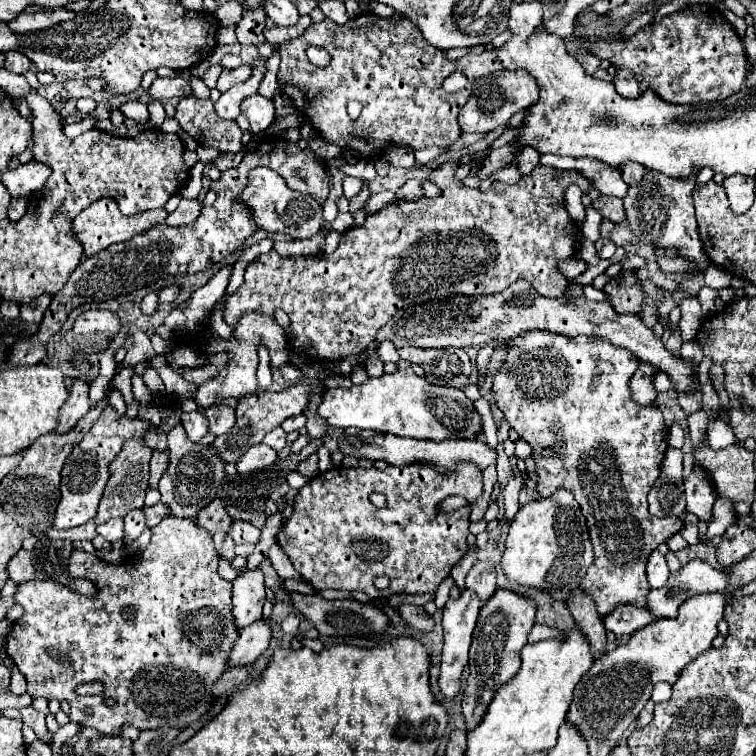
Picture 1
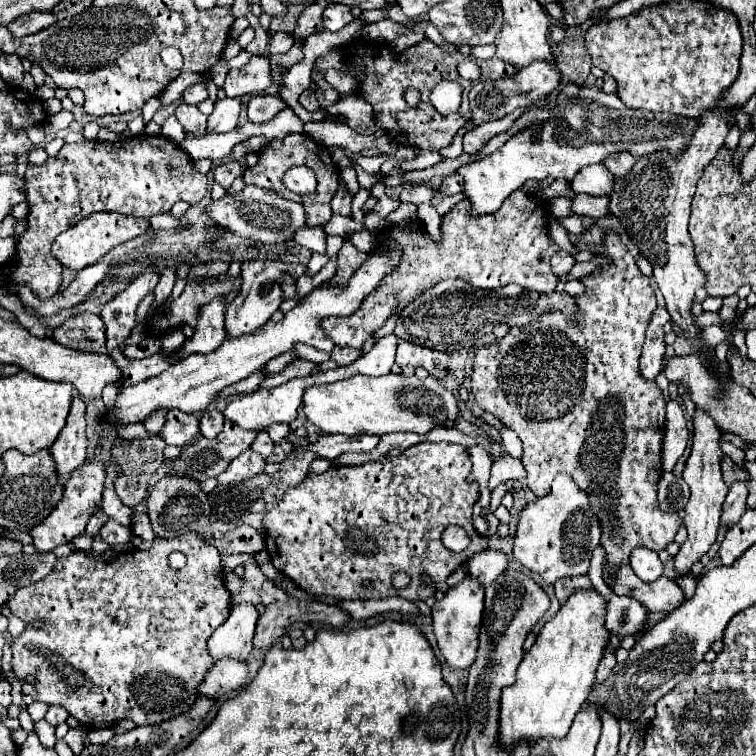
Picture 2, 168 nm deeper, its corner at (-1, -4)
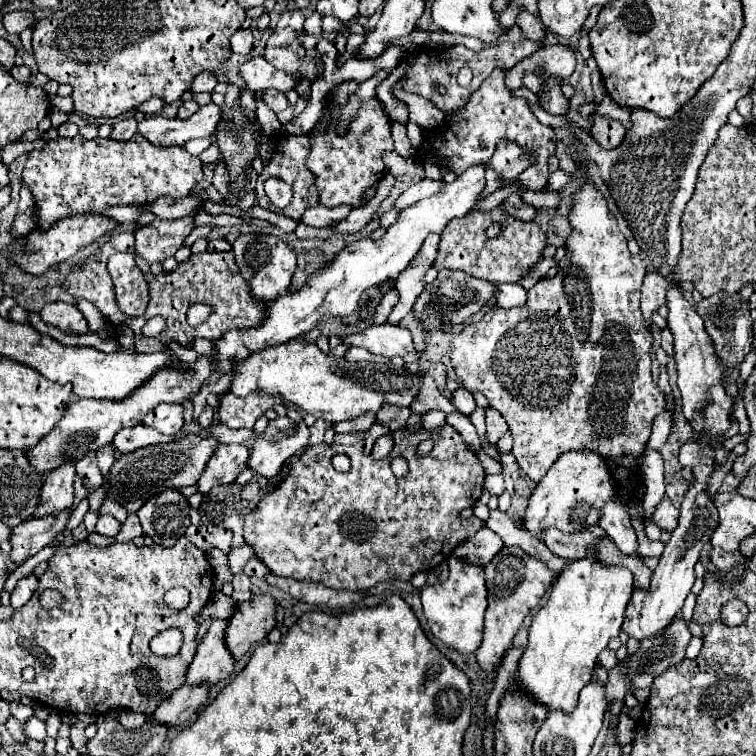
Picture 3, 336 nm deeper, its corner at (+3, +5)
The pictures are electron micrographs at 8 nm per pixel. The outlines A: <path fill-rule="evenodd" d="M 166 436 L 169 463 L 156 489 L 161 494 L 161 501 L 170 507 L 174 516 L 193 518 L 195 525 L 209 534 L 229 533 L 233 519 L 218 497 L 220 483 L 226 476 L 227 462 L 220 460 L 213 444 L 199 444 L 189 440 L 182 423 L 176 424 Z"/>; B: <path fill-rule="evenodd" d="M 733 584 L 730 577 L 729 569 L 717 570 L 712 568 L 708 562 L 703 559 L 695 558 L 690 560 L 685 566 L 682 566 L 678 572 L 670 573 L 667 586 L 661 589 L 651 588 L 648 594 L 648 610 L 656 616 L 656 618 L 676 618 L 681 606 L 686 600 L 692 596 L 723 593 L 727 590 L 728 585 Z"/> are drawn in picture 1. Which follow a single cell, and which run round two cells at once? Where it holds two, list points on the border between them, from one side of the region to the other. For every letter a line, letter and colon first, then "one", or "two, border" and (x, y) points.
A: two, border (218, 497), (213, 498), (207, 503), (194, 518)
B: one

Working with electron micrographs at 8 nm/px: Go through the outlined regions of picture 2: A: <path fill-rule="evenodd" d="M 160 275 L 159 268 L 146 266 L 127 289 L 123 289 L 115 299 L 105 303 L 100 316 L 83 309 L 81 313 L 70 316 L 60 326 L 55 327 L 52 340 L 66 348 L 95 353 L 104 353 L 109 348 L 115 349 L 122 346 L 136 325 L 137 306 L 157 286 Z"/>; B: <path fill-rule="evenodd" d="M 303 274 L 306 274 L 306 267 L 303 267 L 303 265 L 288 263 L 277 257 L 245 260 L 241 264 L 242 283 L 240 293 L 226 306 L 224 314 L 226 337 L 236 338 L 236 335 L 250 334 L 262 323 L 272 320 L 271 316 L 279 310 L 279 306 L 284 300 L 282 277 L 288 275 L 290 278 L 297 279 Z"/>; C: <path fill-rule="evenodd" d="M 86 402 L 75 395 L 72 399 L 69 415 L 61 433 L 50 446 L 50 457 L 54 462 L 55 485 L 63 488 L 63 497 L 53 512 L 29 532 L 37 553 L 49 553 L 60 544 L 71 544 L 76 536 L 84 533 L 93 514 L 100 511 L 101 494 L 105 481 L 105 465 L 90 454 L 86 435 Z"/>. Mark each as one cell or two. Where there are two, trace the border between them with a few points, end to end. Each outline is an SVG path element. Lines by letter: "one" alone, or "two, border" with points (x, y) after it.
A: two, border (100, 316), (105, 330), (105, 346), (107, 349)
B: one
C: two, border (89, 457), (74, 472), (62, 487)

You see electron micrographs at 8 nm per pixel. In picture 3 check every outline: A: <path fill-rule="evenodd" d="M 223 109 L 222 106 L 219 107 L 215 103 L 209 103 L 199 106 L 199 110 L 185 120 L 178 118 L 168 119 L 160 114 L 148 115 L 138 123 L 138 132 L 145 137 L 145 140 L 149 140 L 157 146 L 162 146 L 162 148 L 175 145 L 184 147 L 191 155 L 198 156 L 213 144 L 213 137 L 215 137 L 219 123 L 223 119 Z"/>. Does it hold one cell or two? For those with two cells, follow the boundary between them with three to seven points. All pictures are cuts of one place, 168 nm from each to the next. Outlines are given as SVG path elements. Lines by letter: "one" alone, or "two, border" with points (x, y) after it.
A: two, border (212, 138), (209, 136), (193, 138), (187, 140), (181, 146)

